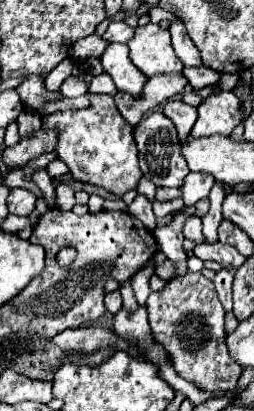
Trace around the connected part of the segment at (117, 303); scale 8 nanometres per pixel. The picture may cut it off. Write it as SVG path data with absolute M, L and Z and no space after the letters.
M119 291L107 293L107 295L105 295L105 307L107 307L109 313L115 315L115 313L123 307L123 297L121 297L121 293L119 293Z

